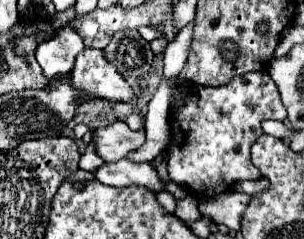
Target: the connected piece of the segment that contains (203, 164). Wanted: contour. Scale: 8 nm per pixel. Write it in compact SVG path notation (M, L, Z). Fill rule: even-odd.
M266 70L248 72L220 88L190 84L188 92L182 90L182 84L180 78L172 78L172 106L168 114L172 138L166 146L170 180L202 198L226 192L240 180L258 180L260 172L250 162L250 146L262 136L264 120L286 120L286 108L270 74ZM178 100L182 102L180 108L174 104Z

